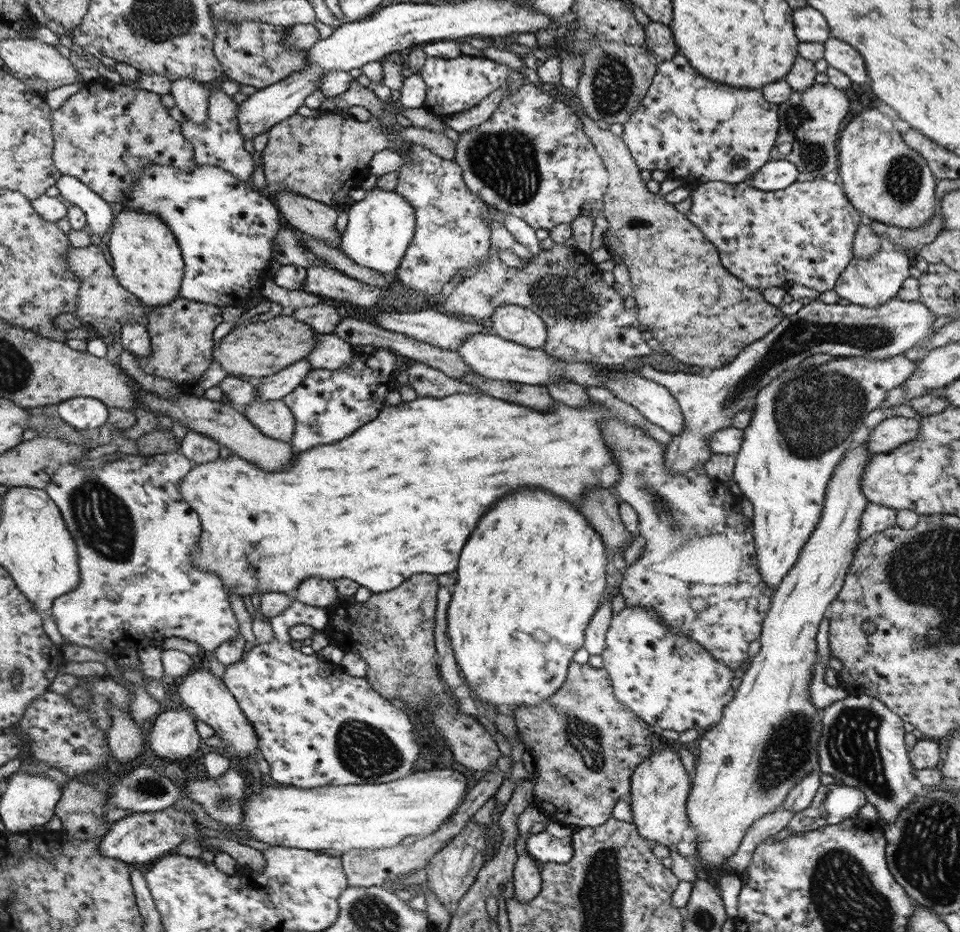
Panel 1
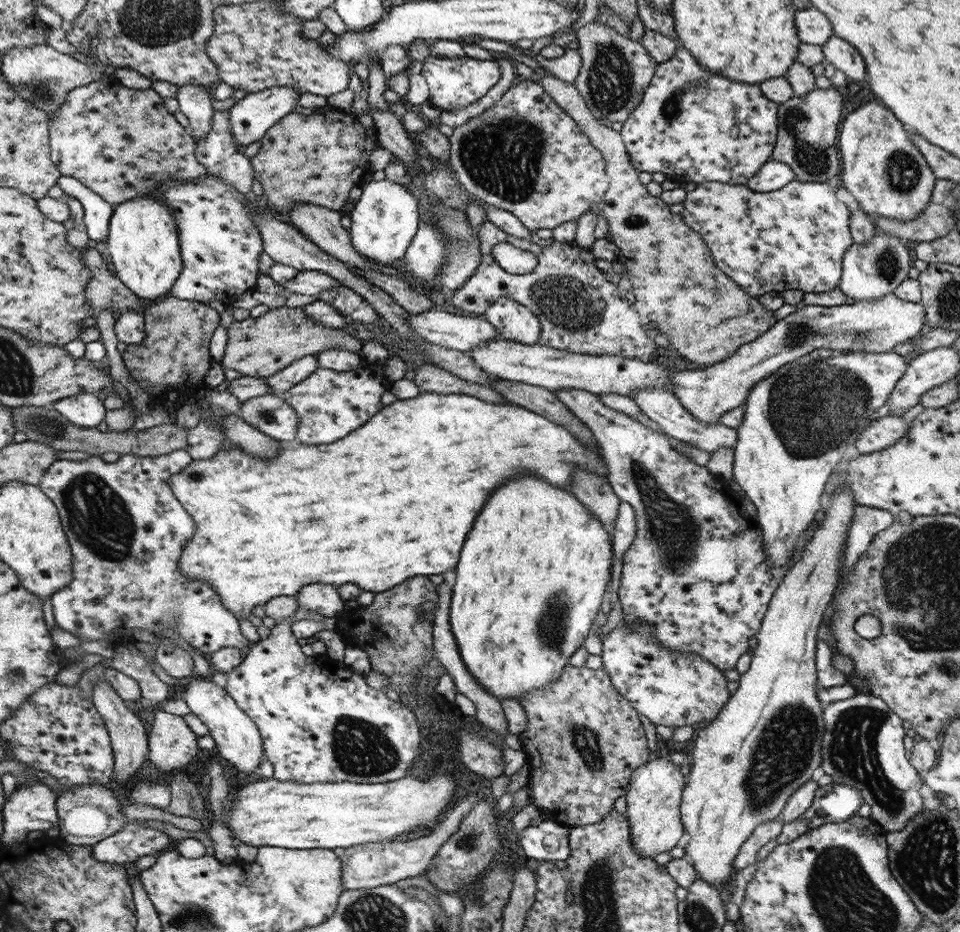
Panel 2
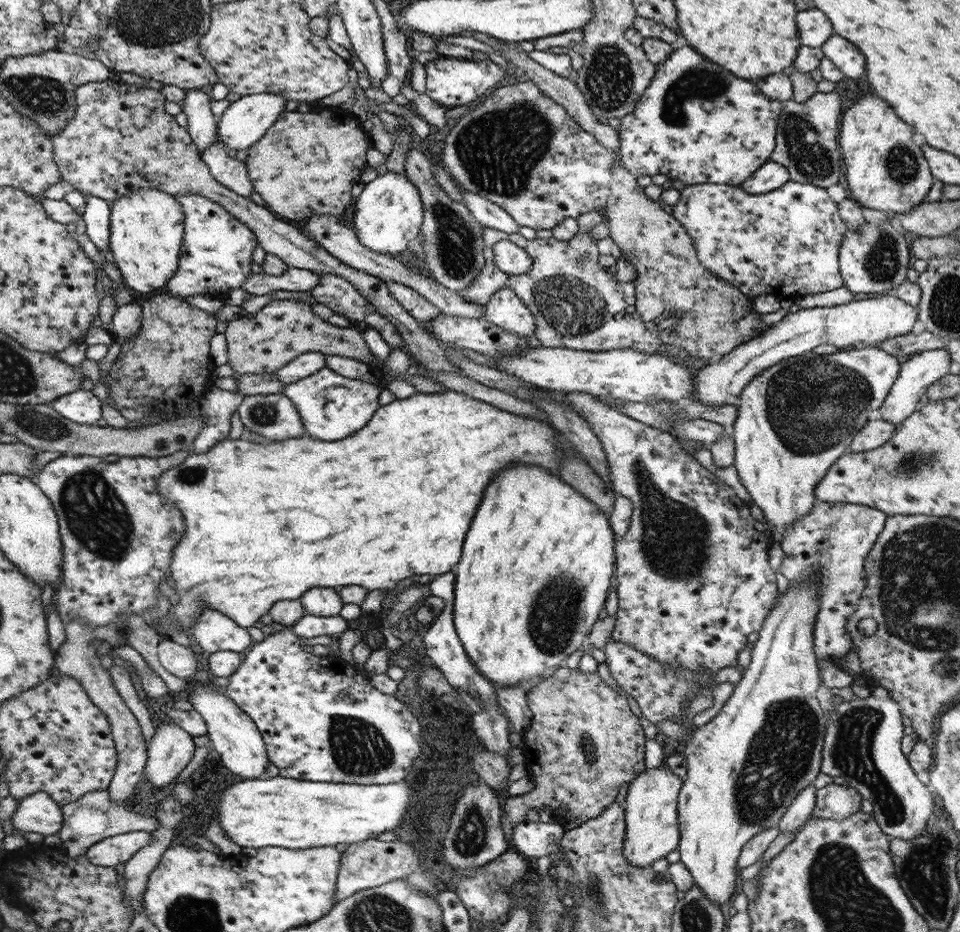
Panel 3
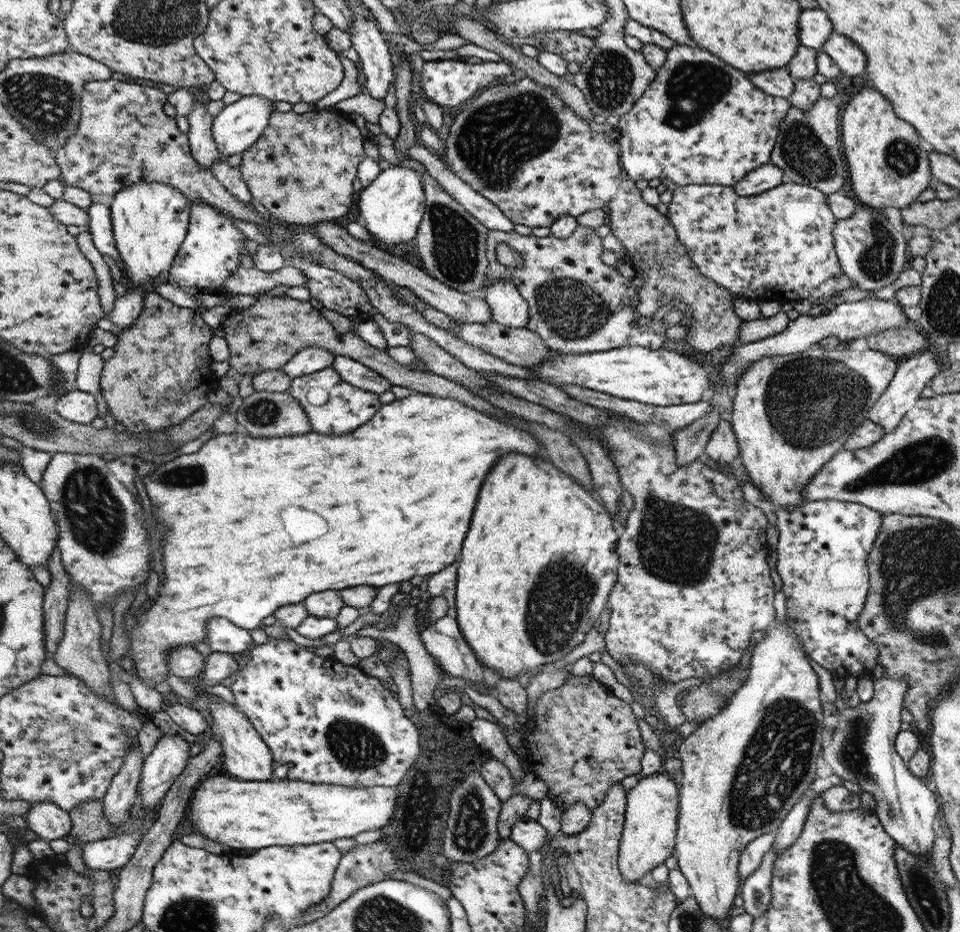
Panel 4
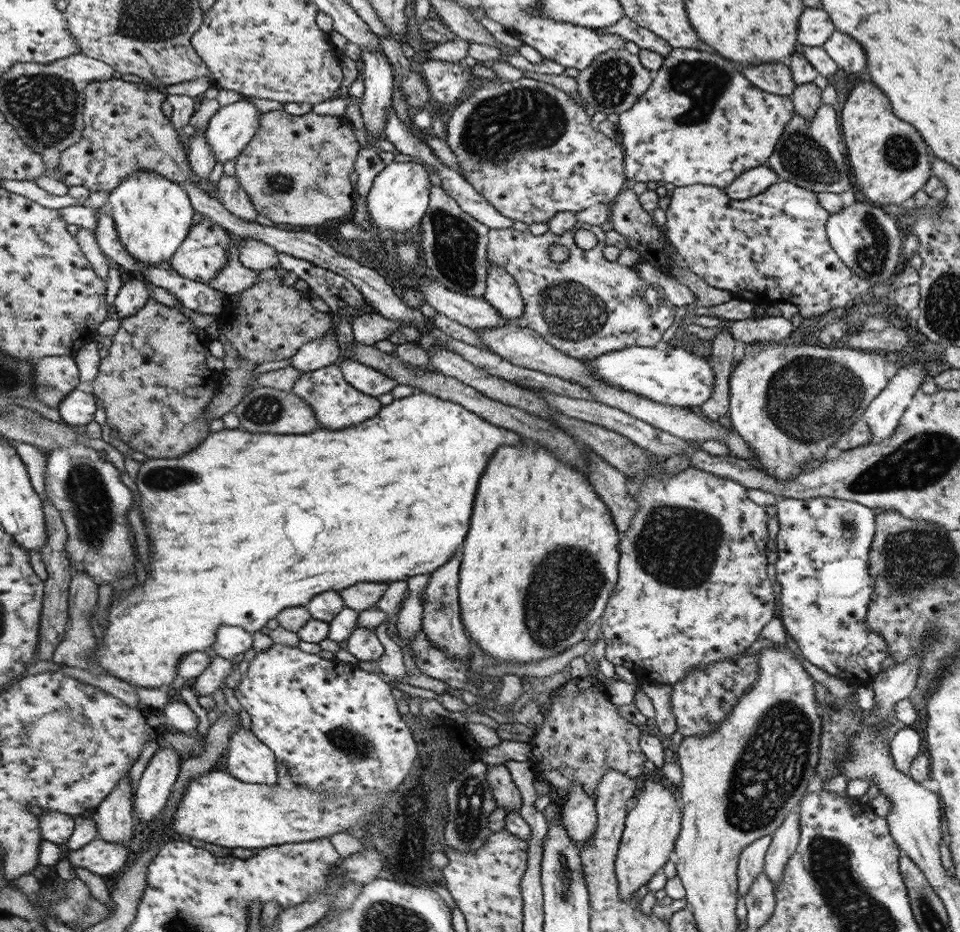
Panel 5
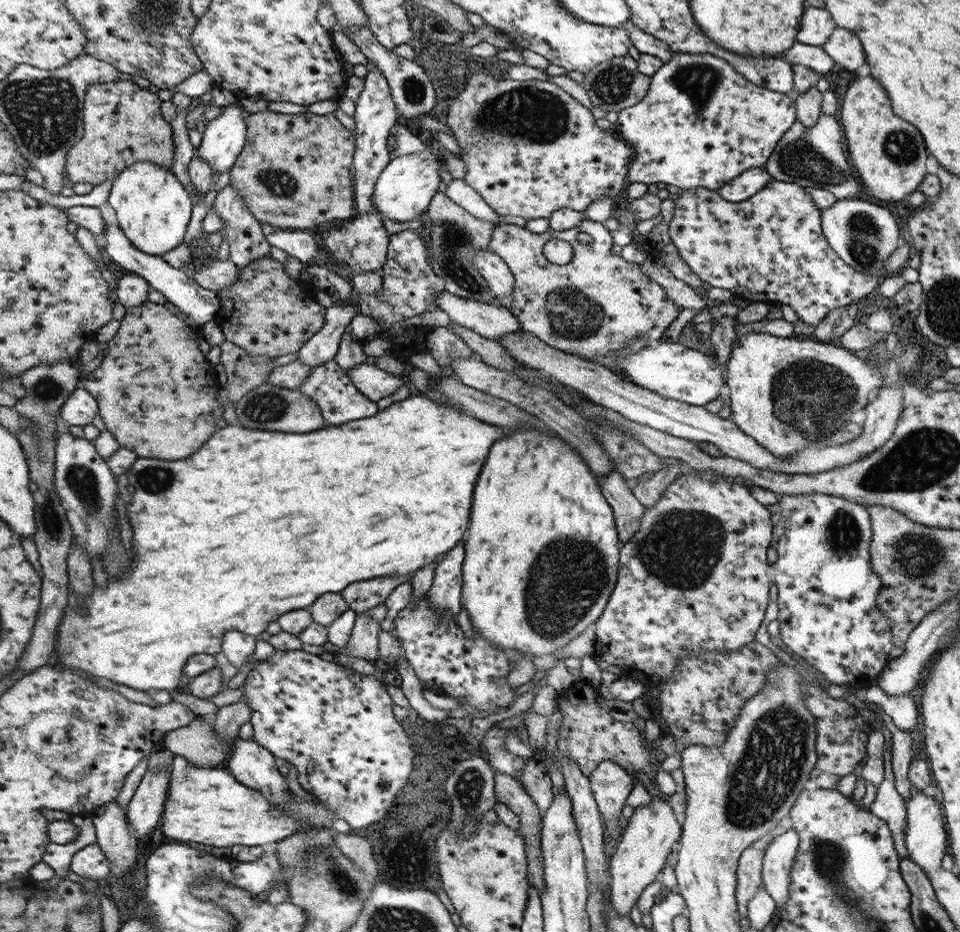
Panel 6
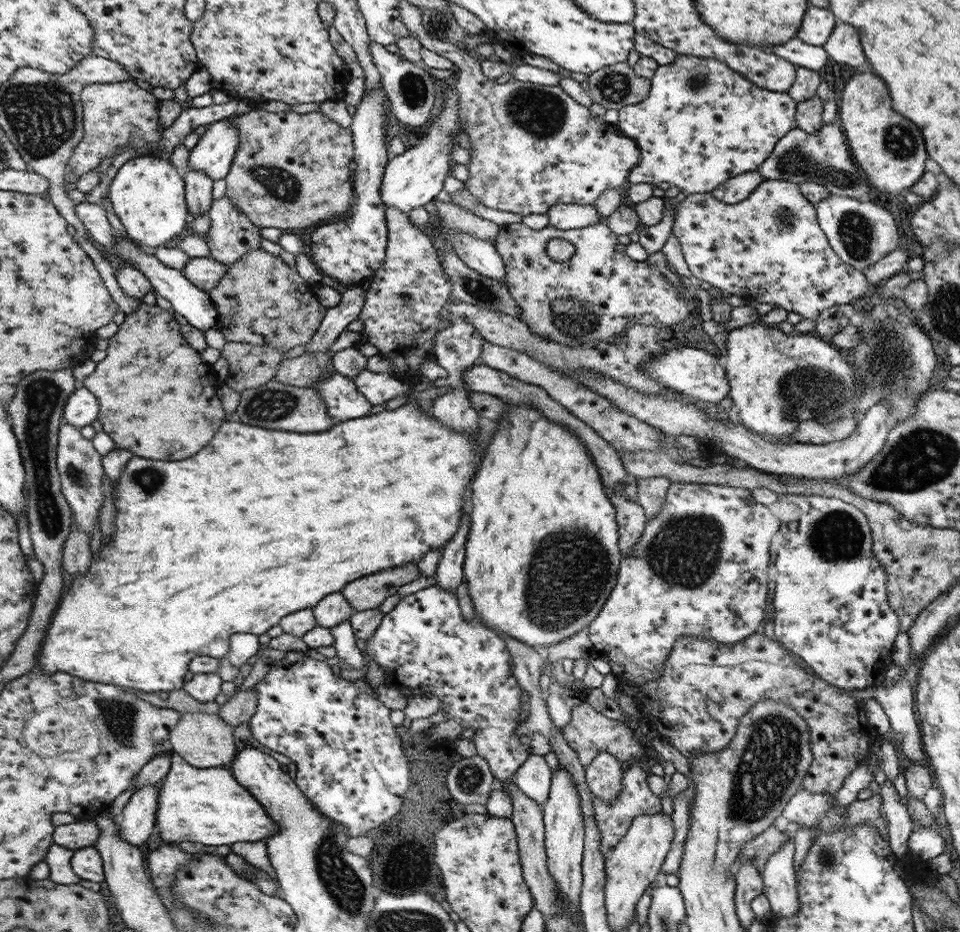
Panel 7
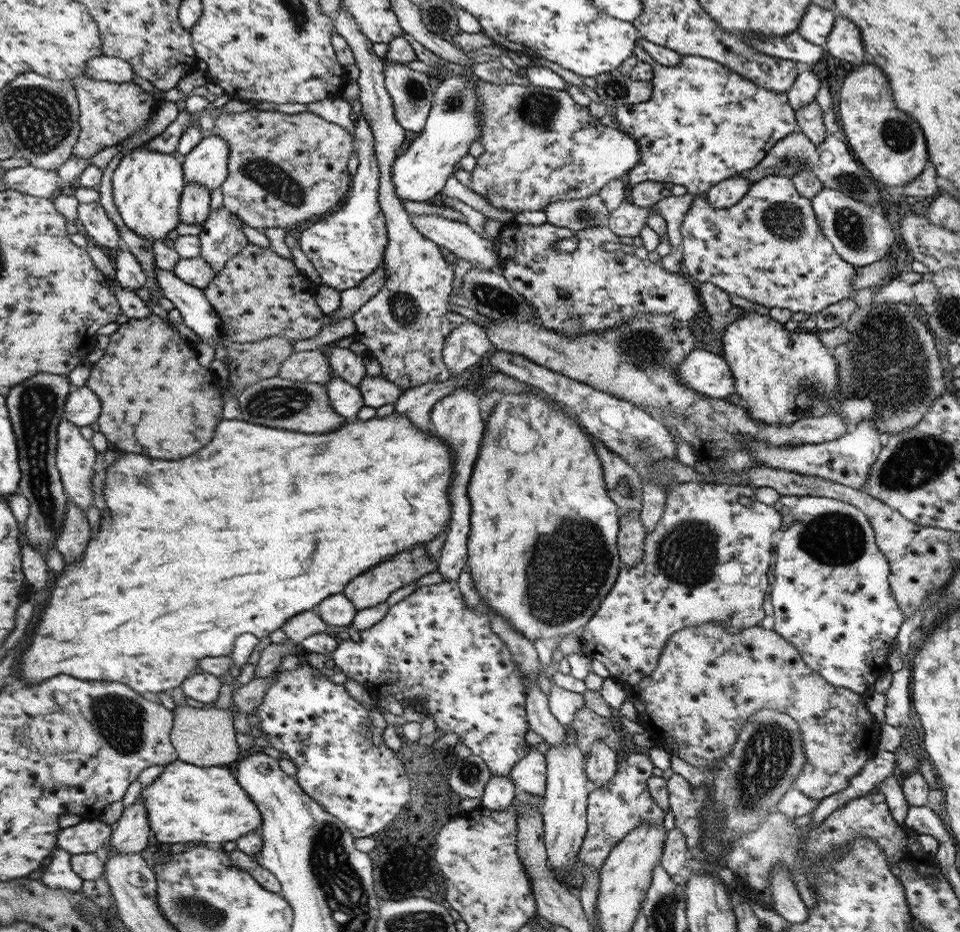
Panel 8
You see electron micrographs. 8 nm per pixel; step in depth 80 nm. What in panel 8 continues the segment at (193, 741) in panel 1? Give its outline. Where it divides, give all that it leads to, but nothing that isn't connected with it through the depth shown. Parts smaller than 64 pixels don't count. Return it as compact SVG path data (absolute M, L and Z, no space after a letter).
M137 800L131 806L126 806L120 819L115 822L106 853L139 853L146 848L150 834L146 805L142 800Z

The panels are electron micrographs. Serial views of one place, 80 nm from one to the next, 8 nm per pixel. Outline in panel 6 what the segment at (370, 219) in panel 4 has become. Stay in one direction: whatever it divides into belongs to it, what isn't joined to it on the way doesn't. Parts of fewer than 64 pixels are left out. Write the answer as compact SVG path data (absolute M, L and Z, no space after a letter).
M430 144L424 152L402 155L391 162L380 174L378 184L375 186L374 203L381 216L390 218L392 222L410 222L421 216L427 210L432 197L438 192L440 182L440 167L443 160L437 154L435 145Z

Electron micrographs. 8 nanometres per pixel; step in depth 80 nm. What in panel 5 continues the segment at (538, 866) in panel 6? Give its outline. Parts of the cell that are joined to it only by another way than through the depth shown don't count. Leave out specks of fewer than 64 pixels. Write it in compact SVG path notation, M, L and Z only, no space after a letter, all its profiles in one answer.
M505 764L489 765L487 779L490 790L496 800L497 807L522 810L524 806L523 795L511 777L511 771Z

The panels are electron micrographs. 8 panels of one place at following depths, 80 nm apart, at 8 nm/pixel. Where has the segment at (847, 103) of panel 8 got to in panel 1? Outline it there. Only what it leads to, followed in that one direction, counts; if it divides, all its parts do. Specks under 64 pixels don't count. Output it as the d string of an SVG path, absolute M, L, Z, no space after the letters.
M870 108L852 118L842 130L838 152L840 162L838 181L856 210L873 221L905 229L920 228L933 219L935 210L938 209L938 199L934 196L938 180L932 175L926 159L906 146L902 135L894 128L892 119L886 114L882 114L876 108Z

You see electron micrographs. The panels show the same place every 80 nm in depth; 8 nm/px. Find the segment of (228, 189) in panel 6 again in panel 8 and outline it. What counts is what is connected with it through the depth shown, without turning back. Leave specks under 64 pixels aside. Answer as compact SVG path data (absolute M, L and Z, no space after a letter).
M224 205L212 210L208 218L203 222L203 230L198 233L200 238L201 253L199 254L213 268L215 276L224 268L224 265L248 246L250 241L242 231L243 220Z

